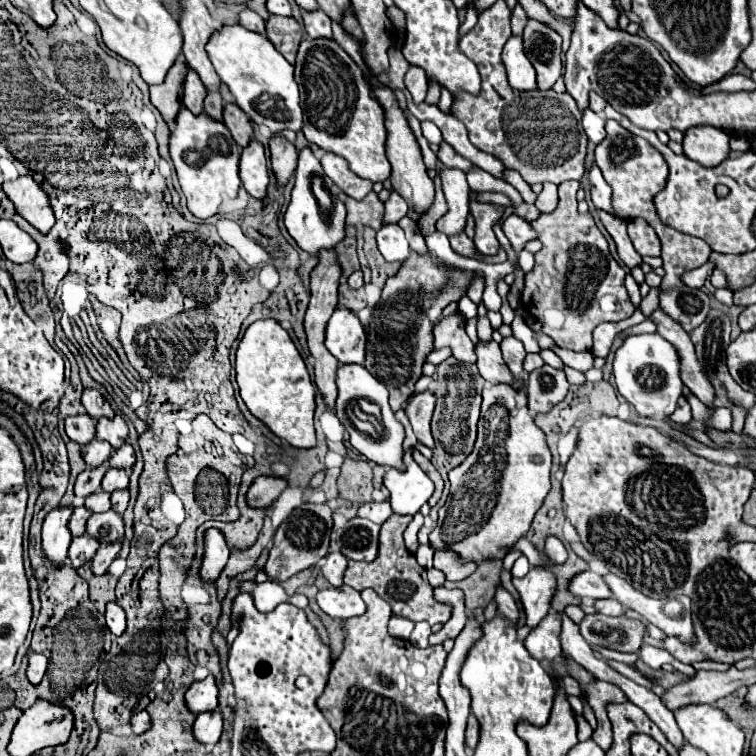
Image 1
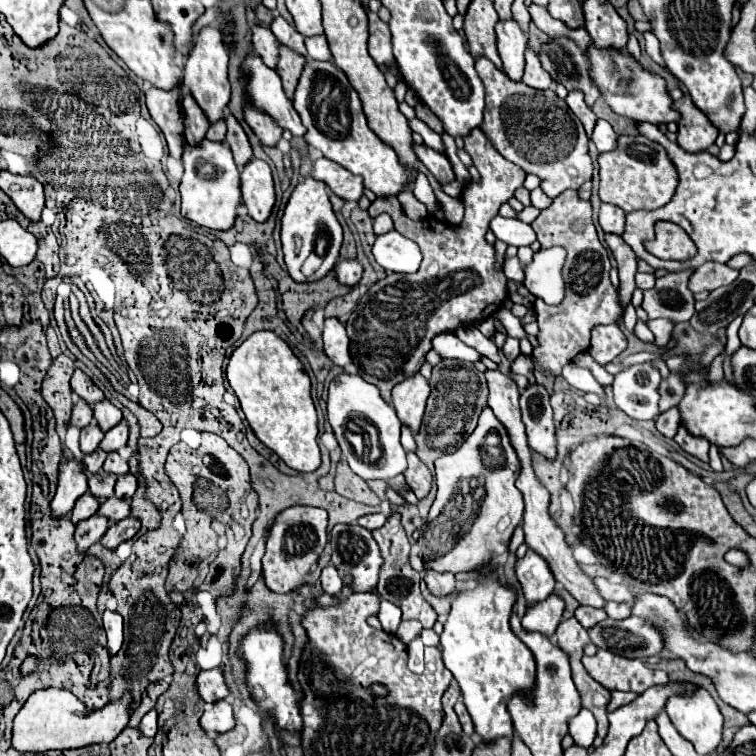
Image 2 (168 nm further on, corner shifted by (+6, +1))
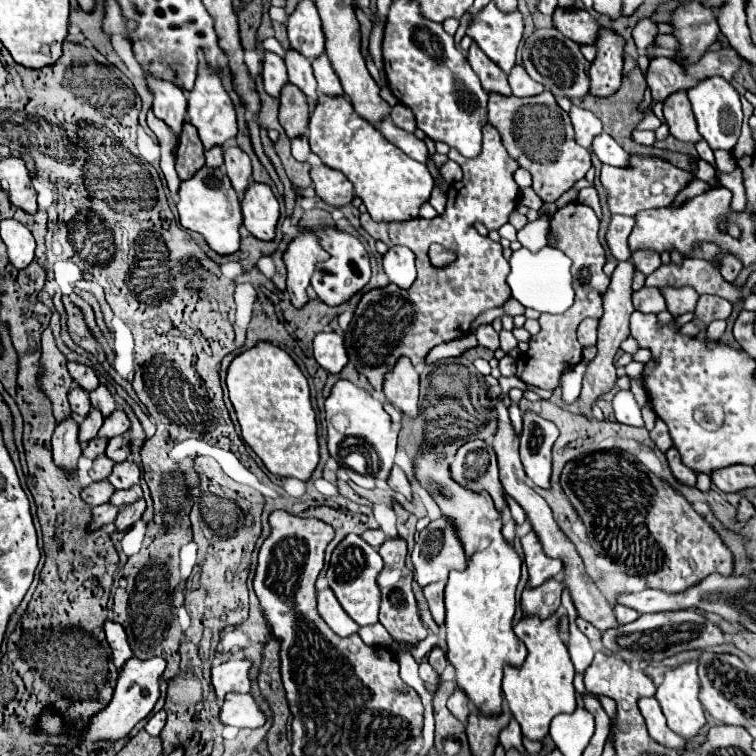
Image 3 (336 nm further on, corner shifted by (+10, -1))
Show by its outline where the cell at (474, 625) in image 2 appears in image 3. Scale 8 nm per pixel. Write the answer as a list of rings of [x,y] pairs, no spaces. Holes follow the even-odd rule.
[[[421,450],[413,470],[419,484],[435,498],[441,508],[441,514],[451,522],[461,540],[467,556],[467,568],[463,572],[453,570],[449,572],[449,582],[445,586],[445,606],[447,606],[447,660],[457,670],[457,684],[465,690],[469,700],[483,712],[483,714],[499,714],[501,712],[501,680],[503,668],[507,664],[521,666],[527,656],[525,644],[513,632],[513,616],[515,616],[515,588],[519,582],[521,572],[521,558],[515,548],[503,538],[501,534],[501,514],[497,512],[491,496],[487,492],[473,492],[469,488],[461,488],[449,472],[449,464],[445,462],[443,454]]]

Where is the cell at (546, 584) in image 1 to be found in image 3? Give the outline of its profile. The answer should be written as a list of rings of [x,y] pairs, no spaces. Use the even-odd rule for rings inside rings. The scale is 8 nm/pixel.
[[[533,530],[521,538],[521,544],[523,544],[523,552],[525,552],[525,564],[529,570],[531,586],[539,586],[545,580],[549,580],[561,572],[561,568],[563,568],[561,560],[553,560],[543,552],[541,542],[537,540],[537,534]]]

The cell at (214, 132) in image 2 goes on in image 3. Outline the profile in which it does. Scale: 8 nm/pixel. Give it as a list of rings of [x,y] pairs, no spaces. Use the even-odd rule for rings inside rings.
[[[211,148],[205,152],[205,158],[207,158],[207,166],[209,168],[221,168],[223,164],[223,150],[221,148]]]

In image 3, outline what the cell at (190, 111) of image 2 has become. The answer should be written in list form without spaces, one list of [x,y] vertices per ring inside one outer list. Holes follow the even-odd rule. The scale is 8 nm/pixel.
[[[185,122],[181,140],[177,146],[177,156],[175,156],[175,170],[179,180],[189,180],[203,168],[203,164],[205,164],[203,144],[197,136],[197,130]]]

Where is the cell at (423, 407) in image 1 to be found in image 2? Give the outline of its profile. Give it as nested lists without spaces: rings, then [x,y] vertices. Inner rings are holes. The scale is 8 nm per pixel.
[[[415,374],[413,378],[405,378],[401,384],[393,388],[393,408],[399,420],[407,428],[411,428],[413,434],[419,432],[429,392],[431,388],[421,374]]]

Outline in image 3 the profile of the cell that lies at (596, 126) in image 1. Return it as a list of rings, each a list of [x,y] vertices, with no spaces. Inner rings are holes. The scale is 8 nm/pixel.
[[[609,134],[597,136],[597,140],[593,140],[593,150],[603,164],[609,164],[615,168],[629,168],[631,156]]]

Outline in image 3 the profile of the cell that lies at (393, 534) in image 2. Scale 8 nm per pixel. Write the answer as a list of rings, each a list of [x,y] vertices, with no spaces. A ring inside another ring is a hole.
[[[395,538],[395,540],[387,540],[381,548],[379,554],[385,562],[383,572],[379,574],[379,588],[383,594],[381,600],[381,614],[379,614],[379,622],[389,630],[389,634],[393,636],[395,642],[405,642],[407,646],[415,646],[421,640],[427,638],[427,628],[421,624],[421,616],[417,610],[417,602],[411,590],[411,582],[413,582],[413,572],[405,566],[405,558],[407,558],[407,544],[403,538]]]

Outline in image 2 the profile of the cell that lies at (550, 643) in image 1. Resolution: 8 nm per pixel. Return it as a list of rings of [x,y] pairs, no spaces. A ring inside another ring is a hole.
[[[551,594],[537,606],[529,606],[523,616],[523,628],[527,632],[539,632],[551,638],[563,618],[563,600],[557,594]]]

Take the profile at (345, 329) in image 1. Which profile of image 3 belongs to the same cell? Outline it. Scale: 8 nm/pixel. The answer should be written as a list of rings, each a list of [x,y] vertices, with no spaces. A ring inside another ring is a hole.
[[[321,332],[313,340],[313,352],[319,366],[329,374],[339,374],[347,364],[347,350],[343,338],[335,332]]]

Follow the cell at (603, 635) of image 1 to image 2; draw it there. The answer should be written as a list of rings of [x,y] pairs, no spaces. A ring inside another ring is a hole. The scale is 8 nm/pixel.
[[[629,616],[623,620],[603,620],[589,628],[589,638],[597,648],[605,648],[625,658],[649,658],[663,650],[663,638],[651,622]]]

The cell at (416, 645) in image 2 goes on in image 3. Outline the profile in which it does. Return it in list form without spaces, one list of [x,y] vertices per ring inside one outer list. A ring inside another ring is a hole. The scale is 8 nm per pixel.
[[[423,662],[423,664],[419,666],[419,676],[421,676],[427,684],[431,684],[431,686],[435,686],[435,684],[439,682],[439,674],[437,674],[427,662]]]

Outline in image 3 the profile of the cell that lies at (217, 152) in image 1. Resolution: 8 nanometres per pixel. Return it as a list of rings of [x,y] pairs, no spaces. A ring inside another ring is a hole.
[[[205,166],[197,172],[197,176],[181,182],[177,210],[179,210],[181,226],[201,234],[203,240],[207,242],[207,246],[213,252],[217,252],[219,256],[235,254],[239,250],[239,246],[241,246],[239,226],[243,222],[241,206],[239,206],[237,192],[231,188],[229,178],[225,176],[223,170],[211,170]]]

